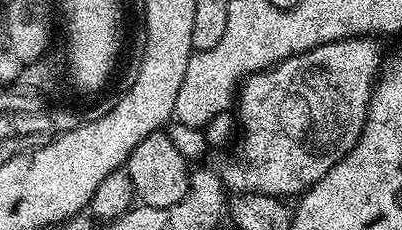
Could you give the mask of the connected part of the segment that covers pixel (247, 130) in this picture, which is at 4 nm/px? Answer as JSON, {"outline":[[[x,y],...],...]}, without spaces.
{"outline":[[[359,38],[356,40],[337,40],[336,42],[332,42],[331,44],[321,44],[320,46],[316,46],[312,50],[308,50],[307,52],[301,52],[300,54],[296,54],[292,58],[288,58],[287,60],[282,60],[278,64],[274,65],[272,68],[266,68],[263,72],[254,72],[251,76],[246,77],[245,80],[242,81],[237,93],[236,93],[236,124],[240,129],[240,136],[242,132],[242,149],[238,152],[238,164],[234,164],[230,168],[230,184],[234,188],[234,190],[253,190],[256,192],[262,192],[265,196],[277,196],[279,198],[287,198],[286,196],[294,196],[297,197],[299,194],[303,192],[307,192],[310,187],[316,182],[320,182],[320,178],[324,178],[324,174],[328,174],[328,170],[332,170],[332,166],[336,166],[336,162],[340,162],[345,156],[354,149],[354,147],[358,144],[358,139],[362,137],[362,131],[364,130],[364,126],[366,125],[366,116],[370,113],[370,97],[374,95],[374,89],[376,87],[376,81],[379,79],[380,71],[378,72],[378,67],[382,64],[382,52],[378,49],[377,39],[374,38]]]}

